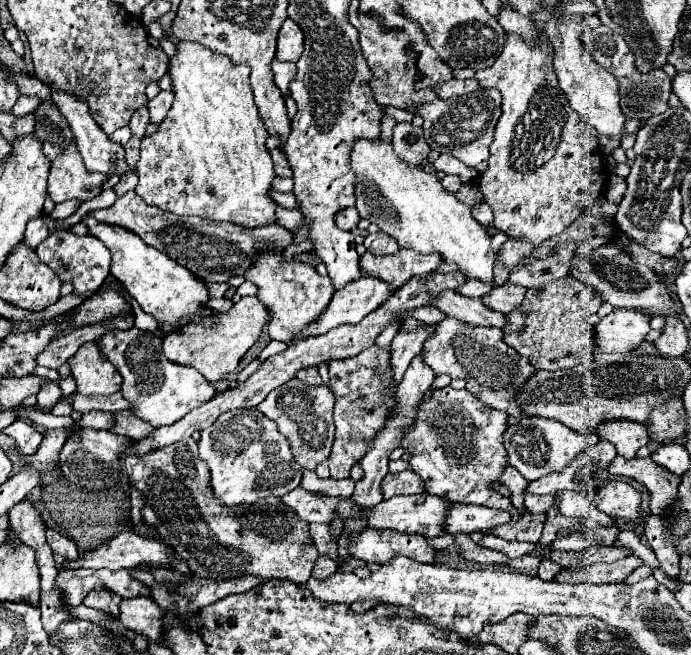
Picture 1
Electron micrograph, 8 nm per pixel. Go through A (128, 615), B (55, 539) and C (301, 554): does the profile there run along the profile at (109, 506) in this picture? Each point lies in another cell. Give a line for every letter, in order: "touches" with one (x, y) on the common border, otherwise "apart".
A: apart
B: touches (67, 537)
C: touches (124, 472)

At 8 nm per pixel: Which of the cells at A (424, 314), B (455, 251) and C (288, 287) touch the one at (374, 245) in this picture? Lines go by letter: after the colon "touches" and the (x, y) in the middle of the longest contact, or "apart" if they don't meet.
A: apart
B: touches (391, 237)
C: apart

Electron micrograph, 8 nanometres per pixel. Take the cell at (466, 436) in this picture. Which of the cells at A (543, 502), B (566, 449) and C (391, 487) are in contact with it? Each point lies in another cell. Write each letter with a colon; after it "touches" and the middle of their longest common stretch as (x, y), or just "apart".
A: touches (534, 513)
B: touches (505, 446)
C: touches (419, 477)

